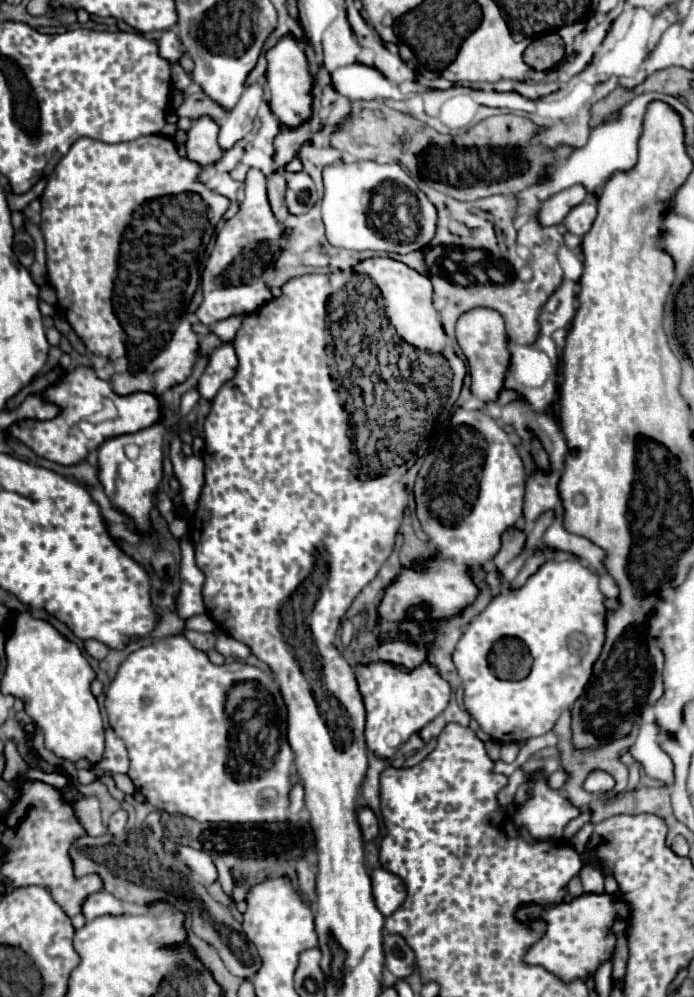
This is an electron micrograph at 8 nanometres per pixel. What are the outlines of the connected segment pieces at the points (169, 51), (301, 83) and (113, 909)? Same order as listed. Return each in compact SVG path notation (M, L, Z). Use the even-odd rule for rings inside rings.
M166 29L166 31L162 33L162 37L158 39L158 47L160 47L160 55L162 55L164 59L168 59L170 63L176 63L176 59L182 55L182 53L178 51L180 41L178 41L178 37L176 37L176 33L174 33L172 29Z
M286 35L266 53L266 59L268 59L266 85L270 89L270 109L284 127L296 129L312 117L312 103L314 103L314 97L312 97L314 79L312 79L312 69L306 59L304 47L296 37Z
M98 891L86 899L82 913L84 913L86 921L92 921L102 915L124 915L124 907L122 907L120 899L116 899L112 893Z

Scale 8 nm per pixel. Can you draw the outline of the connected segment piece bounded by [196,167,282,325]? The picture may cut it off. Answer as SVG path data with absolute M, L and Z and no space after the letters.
M252 167L244 181L244 201L240 203L240 211L224 223L202 273L204 301L196 311L200 323L210 325L230 315L254 313L258 307L272 299L272 293L262 281L262 273L272 263L280 237L282 227L274 219L266 199L266 175Z

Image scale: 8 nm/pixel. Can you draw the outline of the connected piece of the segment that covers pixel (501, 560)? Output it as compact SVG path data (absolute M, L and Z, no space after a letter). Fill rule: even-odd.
M506 529L502 535L502 549L494 557L494 565L502 571L510 561L520 557L526 547L526 531L524 529Z

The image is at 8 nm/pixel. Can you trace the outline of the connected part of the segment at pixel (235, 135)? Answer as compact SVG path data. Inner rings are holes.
M250 85L244 89L242 97L234 105L234 109L228 113L228 117L220 123L220 133L218 133L218 143L222 151L232 149L238 141L248 137L252 131L252 121L256 117L258 105L262 99L262 85Z

